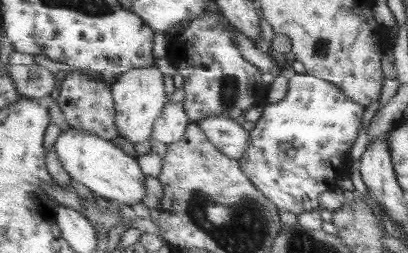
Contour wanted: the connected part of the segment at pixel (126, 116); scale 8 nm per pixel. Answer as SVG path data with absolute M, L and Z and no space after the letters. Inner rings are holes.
M155 66L127 71L126 74L119 77L117 83L111 86L111 91L113 92L114 103L118 112L116 123L119 135L133 144L150 139L154 131L155 121L162 115L163 109L170 101L170 97L167 97L167 91L165 91L165 77L163 77L163 73Z

